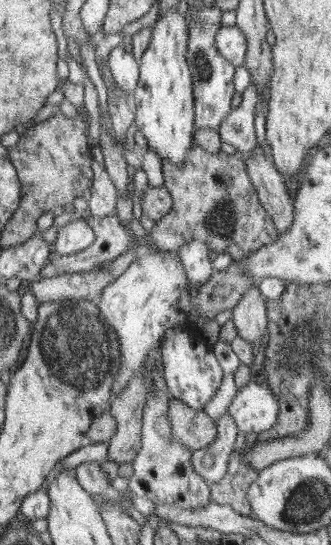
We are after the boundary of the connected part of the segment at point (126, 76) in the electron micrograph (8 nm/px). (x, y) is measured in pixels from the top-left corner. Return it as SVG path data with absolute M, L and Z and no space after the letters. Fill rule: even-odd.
M123 45L113 48L108 58L115 83L127 94L133 96L140 75L140 66L137 65L133 53L127 53Z

